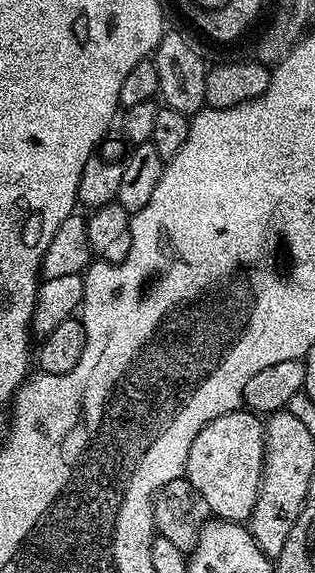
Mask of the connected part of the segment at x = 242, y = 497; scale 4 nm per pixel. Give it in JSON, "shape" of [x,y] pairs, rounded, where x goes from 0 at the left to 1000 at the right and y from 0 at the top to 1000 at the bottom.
{"shape":[[[794,716],[676,729],[676,736],[654,740],[638,757],[613,764],[587,834],[657,881],[660,895],[702,908],[794,909],[797,892],[822,867],[822,843],[835,839],[838,780],[838,735]]]}

